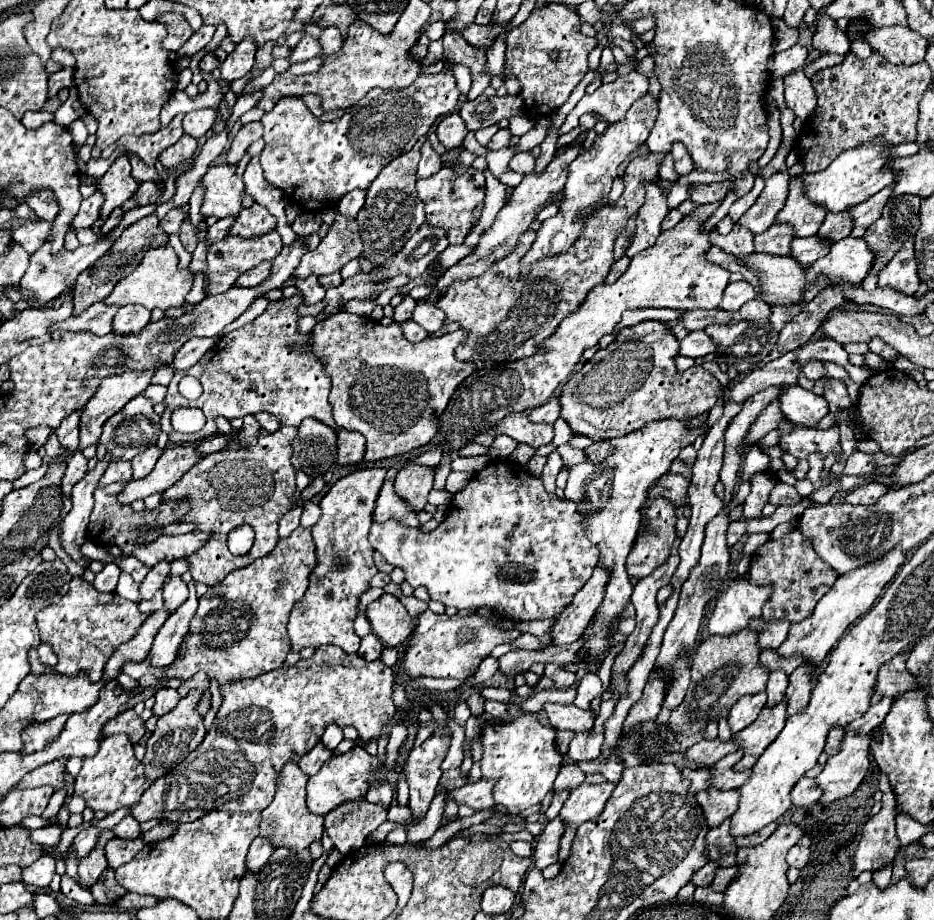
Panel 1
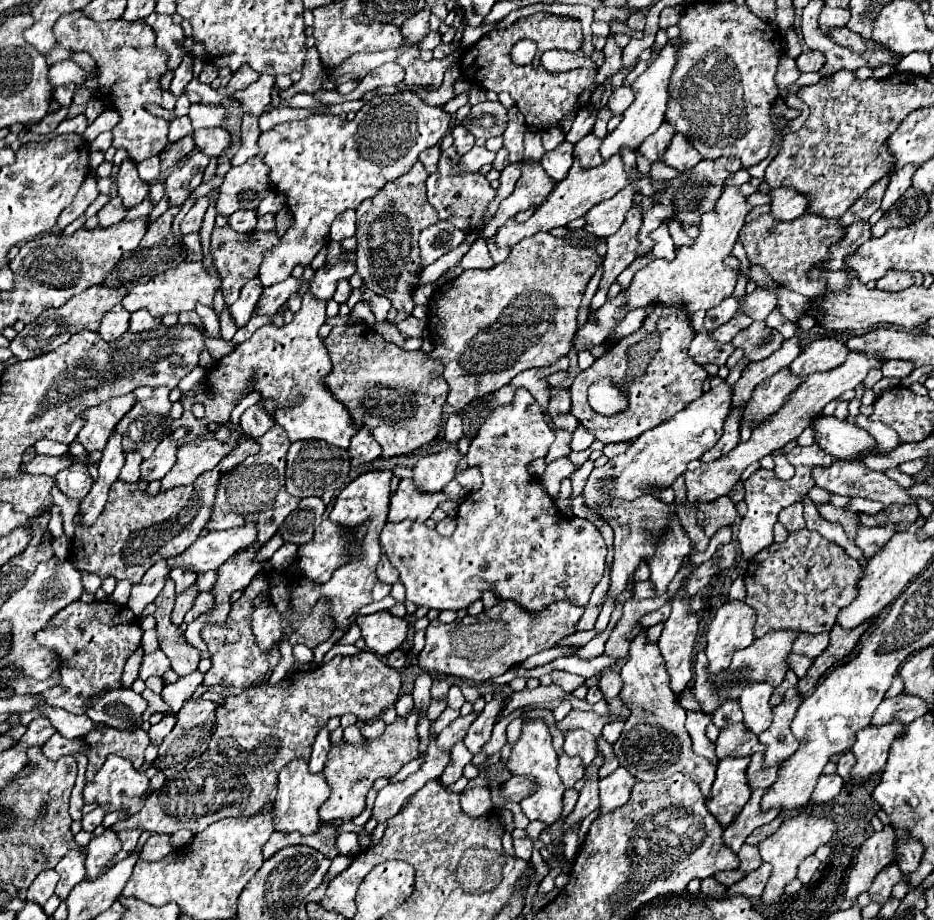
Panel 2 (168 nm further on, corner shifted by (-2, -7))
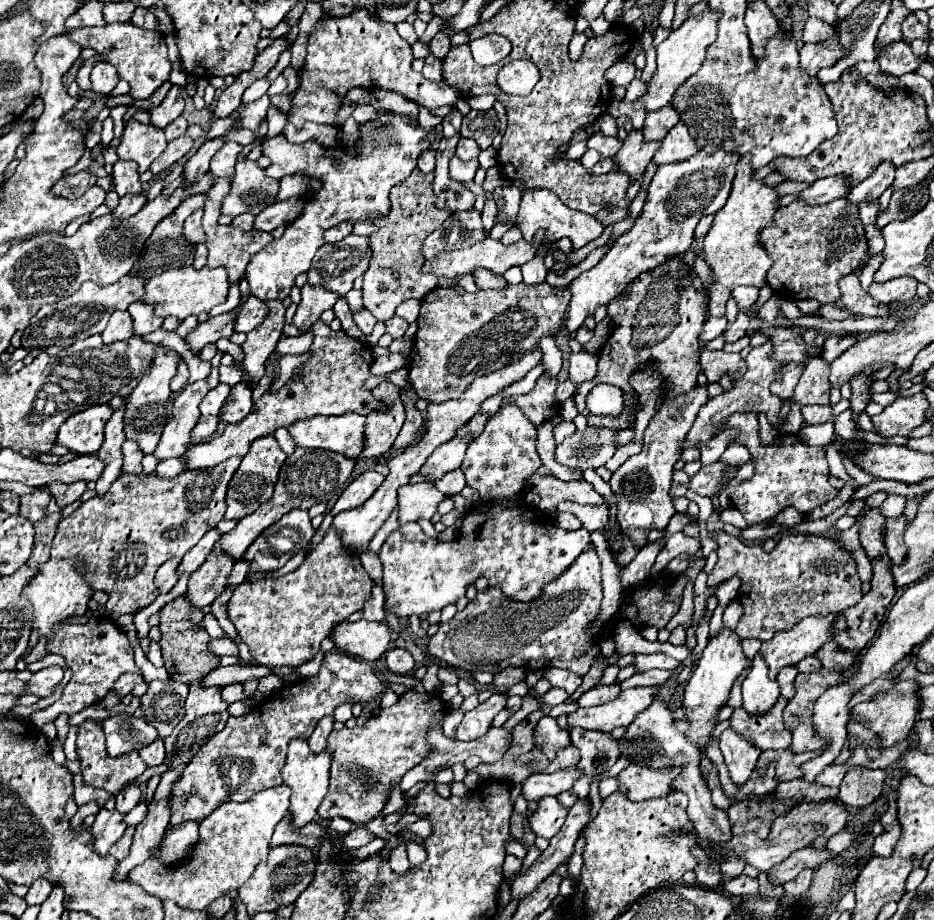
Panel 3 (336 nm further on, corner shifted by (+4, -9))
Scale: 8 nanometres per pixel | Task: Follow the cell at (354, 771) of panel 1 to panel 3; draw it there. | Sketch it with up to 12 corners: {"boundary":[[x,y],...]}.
{"boundary":[[410,689],[362,727],[332,731],[318,807],[354,825],[432,753],[450,707]]}

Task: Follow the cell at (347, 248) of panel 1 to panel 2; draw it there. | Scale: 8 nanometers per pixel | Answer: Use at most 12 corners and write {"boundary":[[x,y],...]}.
{"boundary":[[290,275],[266,289],[258,315],[276,313],[288,297],[302,287],[302,277]]}

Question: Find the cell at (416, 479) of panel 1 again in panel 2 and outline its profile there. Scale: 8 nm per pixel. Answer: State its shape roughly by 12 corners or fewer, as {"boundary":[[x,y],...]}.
{"boundary":[[454,445],[420,457],[412,469],[418,491],[436,493],[456,475]]}

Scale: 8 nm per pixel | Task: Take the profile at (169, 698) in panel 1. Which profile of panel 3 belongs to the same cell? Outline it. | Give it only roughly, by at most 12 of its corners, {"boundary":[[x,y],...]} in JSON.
{"boundary":[[162,739],[140,751],[148,767],[166,759]]}

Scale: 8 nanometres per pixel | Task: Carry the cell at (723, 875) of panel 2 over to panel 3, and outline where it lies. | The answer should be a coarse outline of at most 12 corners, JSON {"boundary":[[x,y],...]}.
{"boundary":[[740,875],[724,883],[732,897],[750,897],[758,893],[758,881]]}

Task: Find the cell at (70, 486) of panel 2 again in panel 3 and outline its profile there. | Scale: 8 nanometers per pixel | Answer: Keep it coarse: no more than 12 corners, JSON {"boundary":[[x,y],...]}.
{"boundary":[[84,481],[48,487],[58,507],[66,507],[82,497],[86,491]]}

